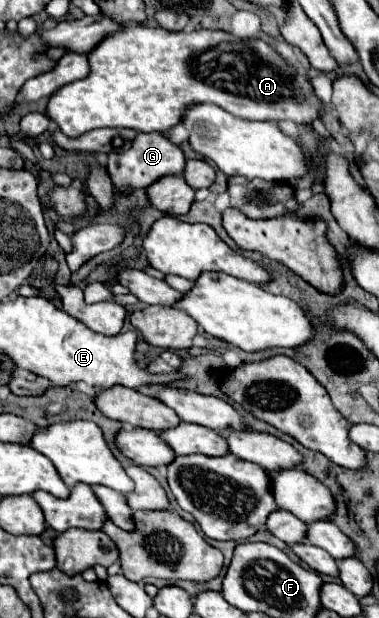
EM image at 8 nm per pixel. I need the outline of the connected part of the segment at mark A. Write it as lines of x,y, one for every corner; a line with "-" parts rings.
126,25
124,29
104,37
90,53
90,75
60,87
46,105
46,115
58,123
68,137
80,137
98,127
130,127
136,131
164,133
178,125
182,111
192,103
214,103
224,111
254,121
290,119
294,123
312,123
320,113
320,99
312,93
312,85
298,75
272,47
258,39
238,39
224,31
180,31
170,33
160,27

